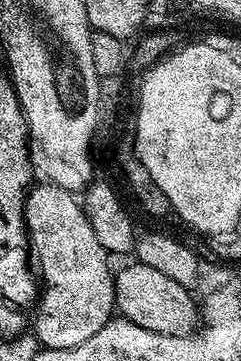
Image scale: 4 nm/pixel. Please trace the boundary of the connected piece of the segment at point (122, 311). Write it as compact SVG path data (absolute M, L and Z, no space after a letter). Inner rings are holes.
M131 263L124 270L115 274L116 309L119 316L126 321L138 323L146 331L158 331L171 337L189 334L198 323L198 301L195 301L189 289L182 283L174 283L174 279L162 275L162 271L154 271L154 267L146 267L139 263Z

